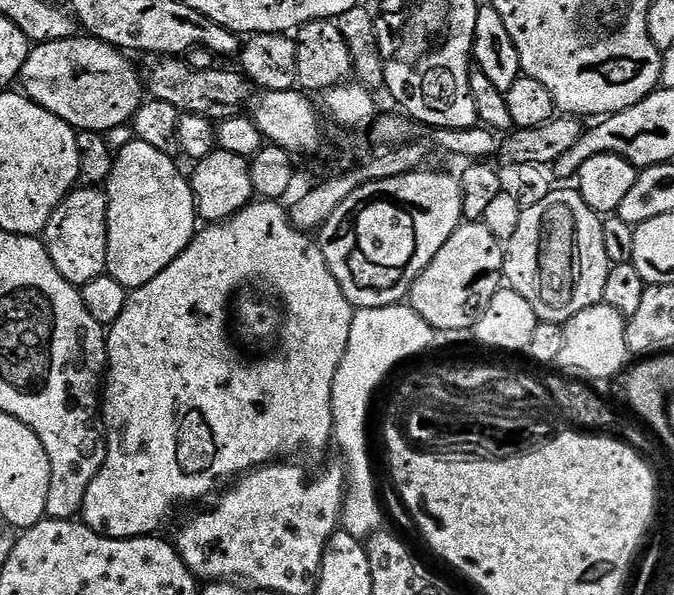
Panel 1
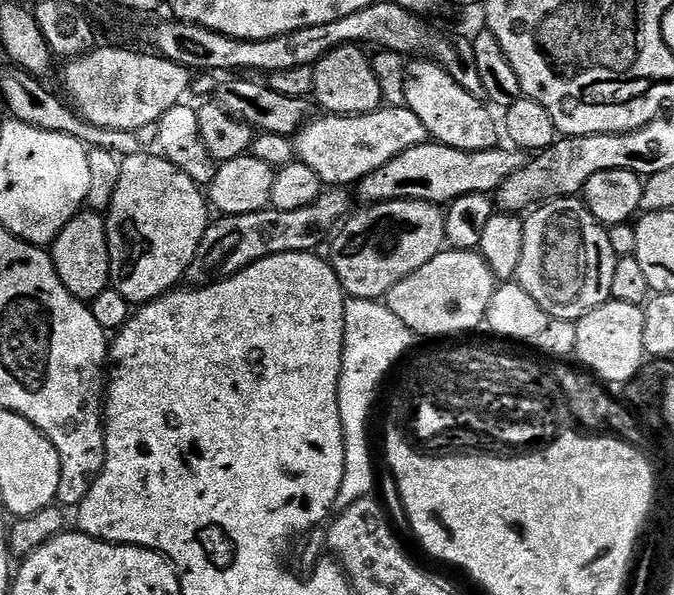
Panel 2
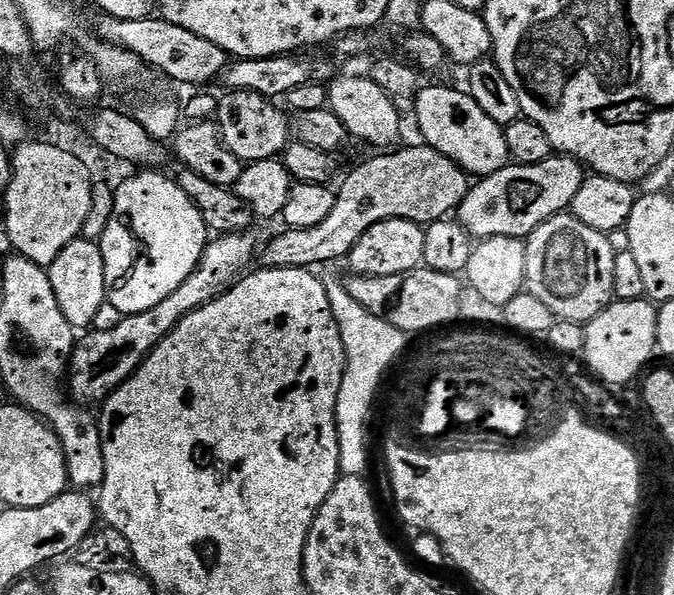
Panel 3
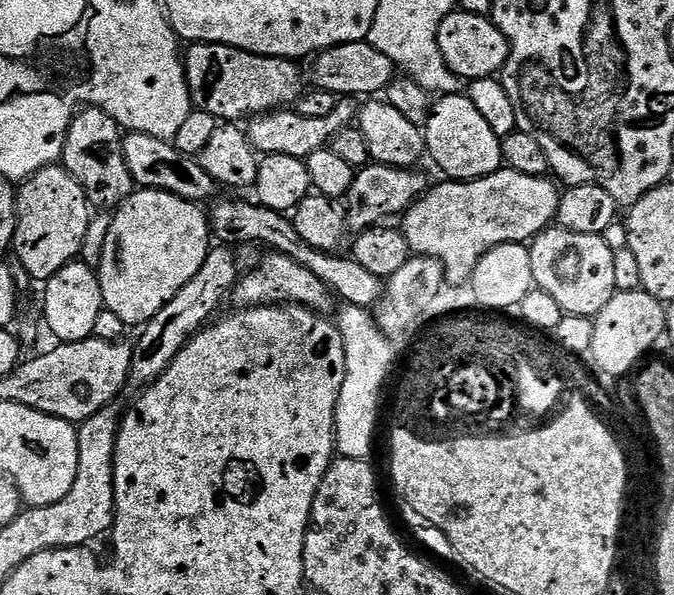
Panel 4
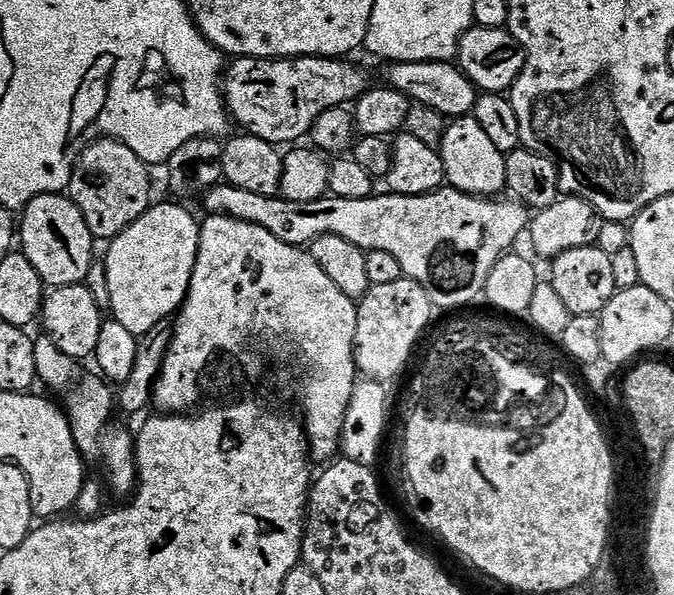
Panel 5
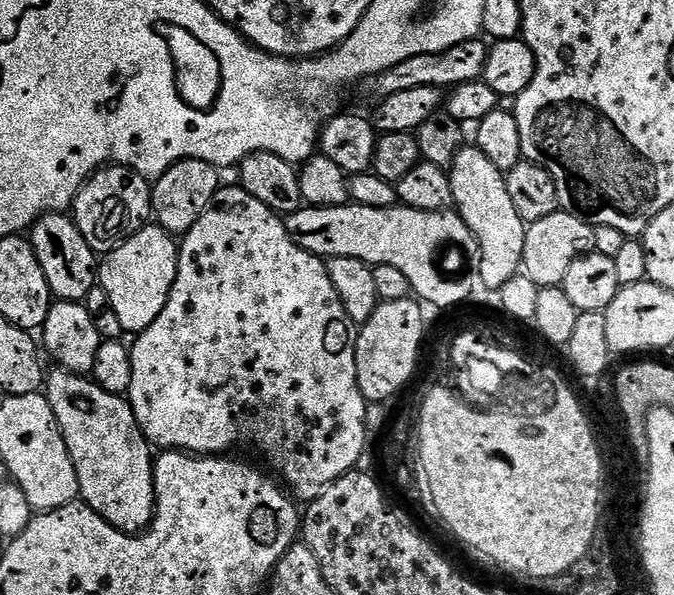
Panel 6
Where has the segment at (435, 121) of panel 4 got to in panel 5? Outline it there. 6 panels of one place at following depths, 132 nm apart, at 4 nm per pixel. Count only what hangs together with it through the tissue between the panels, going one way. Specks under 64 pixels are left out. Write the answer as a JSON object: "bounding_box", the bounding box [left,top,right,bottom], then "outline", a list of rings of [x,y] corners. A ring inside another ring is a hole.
{"bounding_box":[439,115,506,198],"outline":[[[472,115],[453,119],[444,132],[439,146],[439,154],[444,163],[444,178],[451,187],[471,196],[496,198],[506,189],[505,153],[490,142],[490,137],[482,131],[482,126]]]}

